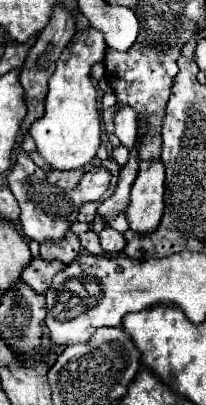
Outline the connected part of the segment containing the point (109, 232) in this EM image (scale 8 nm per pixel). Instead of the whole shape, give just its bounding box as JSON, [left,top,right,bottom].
[98,228,126,254]

